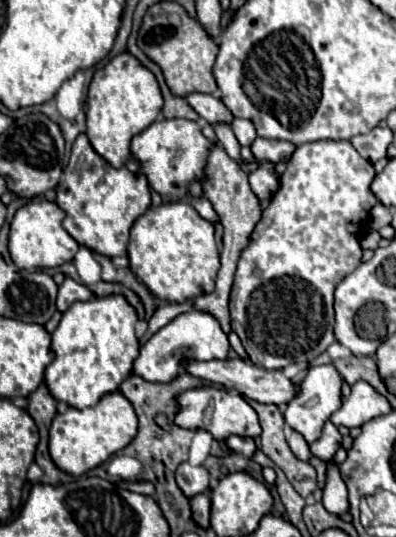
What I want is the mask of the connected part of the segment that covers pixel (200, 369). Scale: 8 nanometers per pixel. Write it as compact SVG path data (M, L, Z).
M233 358L233 360L207 360L207 362L199 362L199 360L185 360L183 362L185 372L189 372L195 378L213 382L213 384L223 384L227 388L237 390L241 396L257 400L261 404L275 404L275 406L283 406L289 404L289 400L293 400L293 396L297 396L299 386L293 384L281 370L265 370L261 366L253 366L241 358Z

